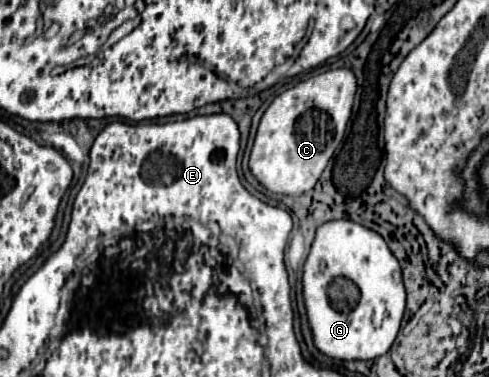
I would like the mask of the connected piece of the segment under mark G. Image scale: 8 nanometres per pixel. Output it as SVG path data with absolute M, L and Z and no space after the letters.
M331 220L317 228L303 272L303 298L315 346L337 360L371 360L389 352L405 312L401 266L381 234L353 220Z

